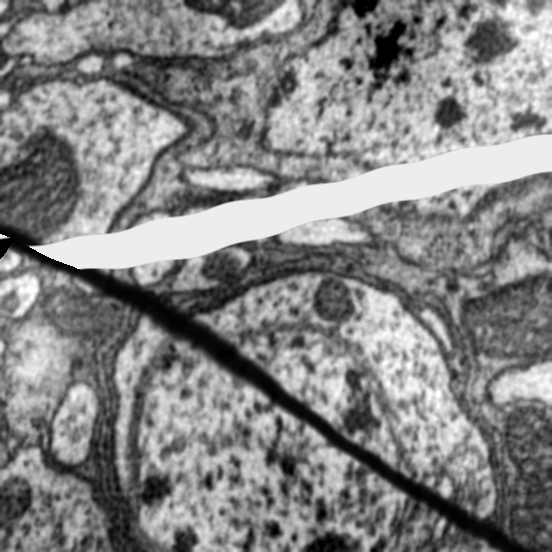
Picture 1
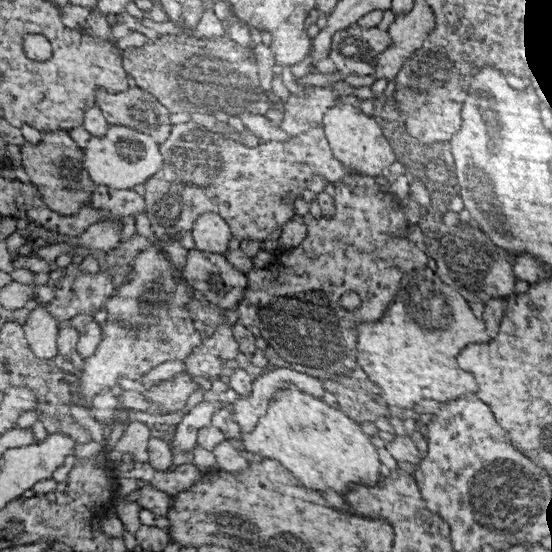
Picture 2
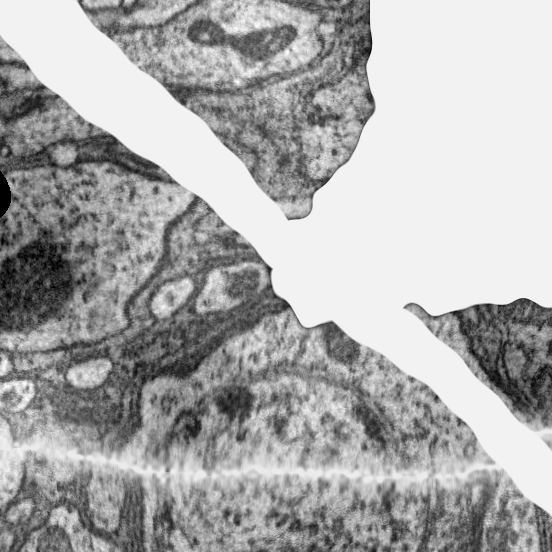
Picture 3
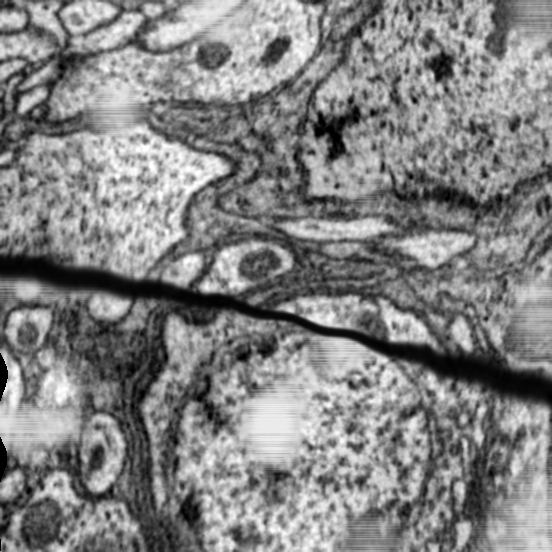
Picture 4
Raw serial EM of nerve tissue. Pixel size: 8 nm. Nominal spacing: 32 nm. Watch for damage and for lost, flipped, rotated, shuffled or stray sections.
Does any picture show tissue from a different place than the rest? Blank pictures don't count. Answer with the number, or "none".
2

